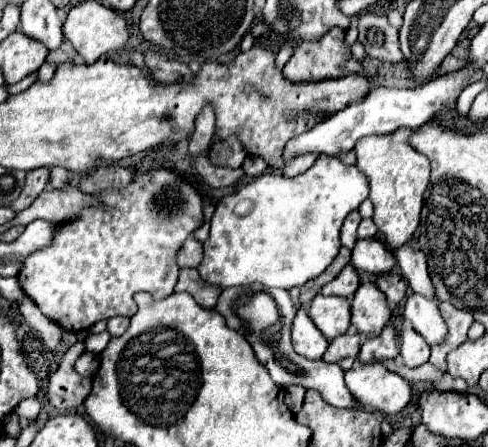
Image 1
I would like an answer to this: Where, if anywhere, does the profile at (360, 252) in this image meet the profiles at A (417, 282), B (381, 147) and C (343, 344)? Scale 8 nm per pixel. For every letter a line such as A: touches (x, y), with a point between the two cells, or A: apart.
A: touches (395, 257)
B: touches (387, 246)
C: apart

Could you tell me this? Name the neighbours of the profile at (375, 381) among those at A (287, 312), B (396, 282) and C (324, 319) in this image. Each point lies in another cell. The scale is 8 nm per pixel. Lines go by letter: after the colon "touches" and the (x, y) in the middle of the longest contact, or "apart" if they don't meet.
A: touches (351, 391)
B: apart
C: apart

